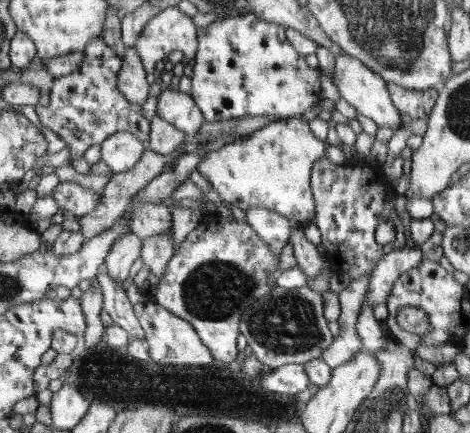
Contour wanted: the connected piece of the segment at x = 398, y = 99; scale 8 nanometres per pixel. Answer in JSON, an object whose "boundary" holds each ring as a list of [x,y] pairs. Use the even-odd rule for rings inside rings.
{"boundary":[[[385,82],[393,104],[397,106],[398,113],[411,119],[427,118],[437,103],[438,88],[423,90],[406,89],[405,86]]]}

